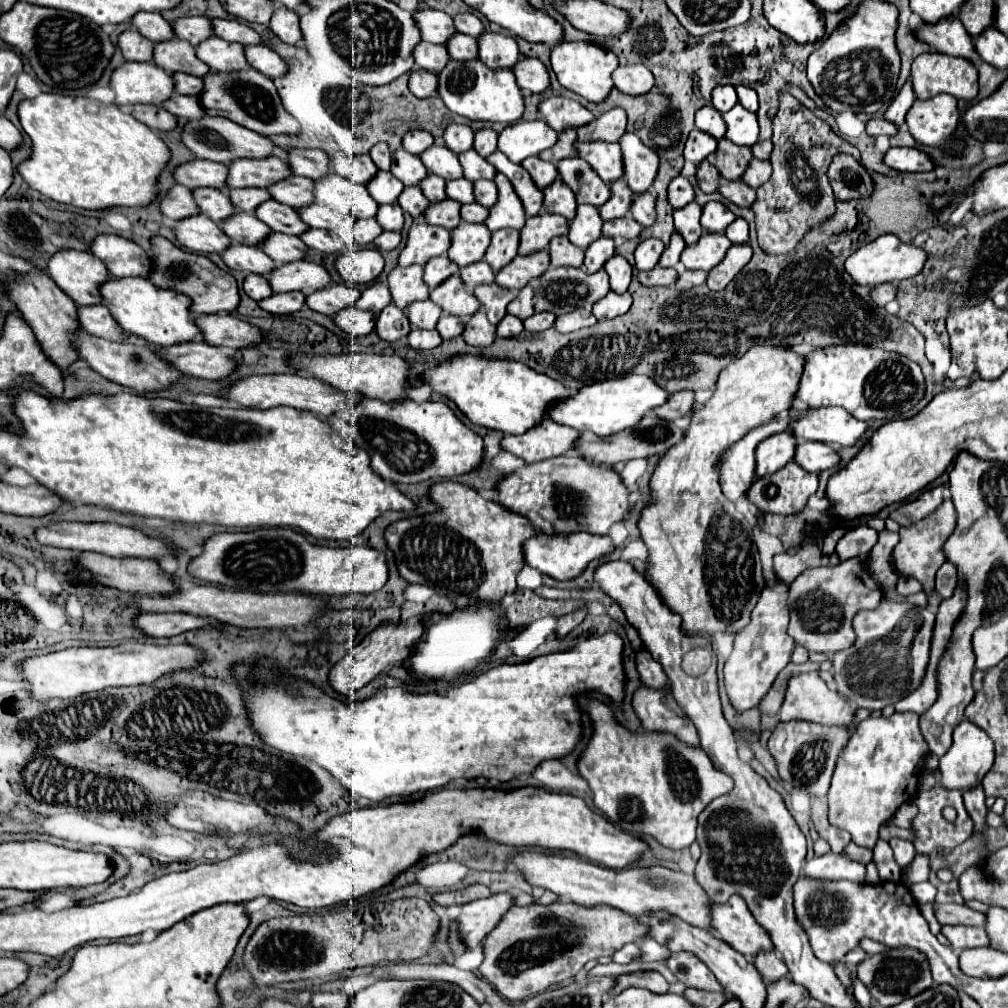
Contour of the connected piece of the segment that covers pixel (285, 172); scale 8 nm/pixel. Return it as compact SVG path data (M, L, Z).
M264 157L264 159L236 159L228 165L226 187L268 187L272 181L280 181L290 175L290 169L280 157Z

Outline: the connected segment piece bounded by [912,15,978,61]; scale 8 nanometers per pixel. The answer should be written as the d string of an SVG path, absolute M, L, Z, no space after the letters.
M944 17L938 23L922 23L920 27L912 27L916 37L924 43L928 43L932 49L946 53L946 55L956 55L964 57L970 61L976 61L978 55L974 51L974 39L968 35L964 25L960 23L958 17Z

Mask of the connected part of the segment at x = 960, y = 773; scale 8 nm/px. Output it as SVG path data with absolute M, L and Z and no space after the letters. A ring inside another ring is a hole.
M964 719L956 729L954 729L954 743L948 749L946 755L940 757L940 779L946 789L968 789L974 787L982 781L982 777L988 773L988 769L994 763L994 745L992 739L986 735L984 729L974 725L972 721Z

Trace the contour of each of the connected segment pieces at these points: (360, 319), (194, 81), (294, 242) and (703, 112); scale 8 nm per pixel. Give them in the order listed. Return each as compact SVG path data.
M356 305L348 307L348 309L342 309L336 317L334 317L334 323L344 329L346 333L354 335L354 337L362 337L362 335L368 335L372 329L374 329L374 323L376 323L376 315L372 311L362 311L358 309Z
M174 73L174 87L176 87L176 93L182 93L182 95L200 95L202 89L204 89L204 83L200 77L194 77L194 75L188 75L188 73Z
M270 233L260 245L258 245L272 261L276 261L278 265L290 263L290 261L298 261L304 259L308 253L308 247L292 235L284 235L284 233Z
M704 105L696 111L696 127L704 133L714 135L716 139L724 137L724 121L720 111L716 111L712 105Z

